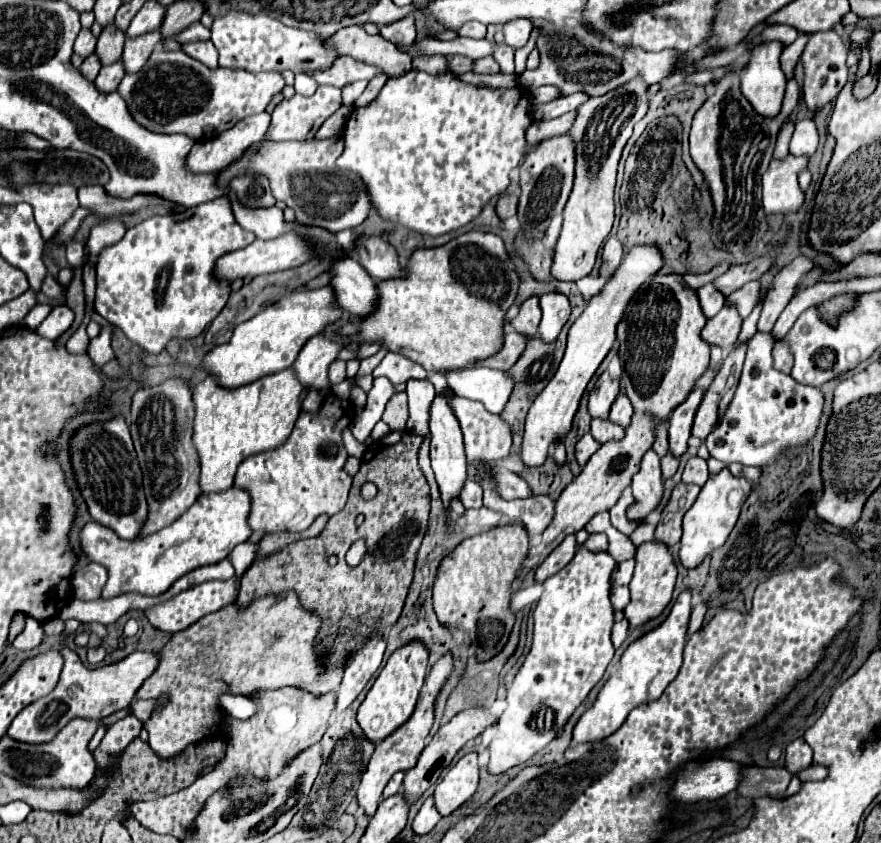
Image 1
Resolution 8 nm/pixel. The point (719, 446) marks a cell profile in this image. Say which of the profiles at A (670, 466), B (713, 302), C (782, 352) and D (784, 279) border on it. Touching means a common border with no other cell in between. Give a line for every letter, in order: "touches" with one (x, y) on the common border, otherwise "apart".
A: apart
B: apart
C: touches (773, 364)
D: touches (765, 331)

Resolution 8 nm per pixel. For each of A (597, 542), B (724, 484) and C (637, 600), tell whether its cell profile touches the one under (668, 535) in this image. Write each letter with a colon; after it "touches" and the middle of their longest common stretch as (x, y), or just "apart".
A: apart
B: touches (682, 524)
C: touches (664, 544)

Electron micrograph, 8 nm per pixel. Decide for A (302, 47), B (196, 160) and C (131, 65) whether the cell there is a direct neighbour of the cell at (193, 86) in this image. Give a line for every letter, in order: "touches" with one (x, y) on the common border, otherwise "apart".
A: touches (250, 71)
B: touches (230, 127)
C: touches (144, 63)

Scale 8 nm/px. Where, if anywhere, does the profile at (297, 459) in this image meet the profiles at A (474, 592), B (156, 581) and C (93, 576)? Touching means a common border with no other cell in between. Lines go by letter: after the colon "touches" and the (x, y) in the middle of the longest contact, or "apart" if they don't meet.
A: apart
B: touches (249, 506)
C: apart

